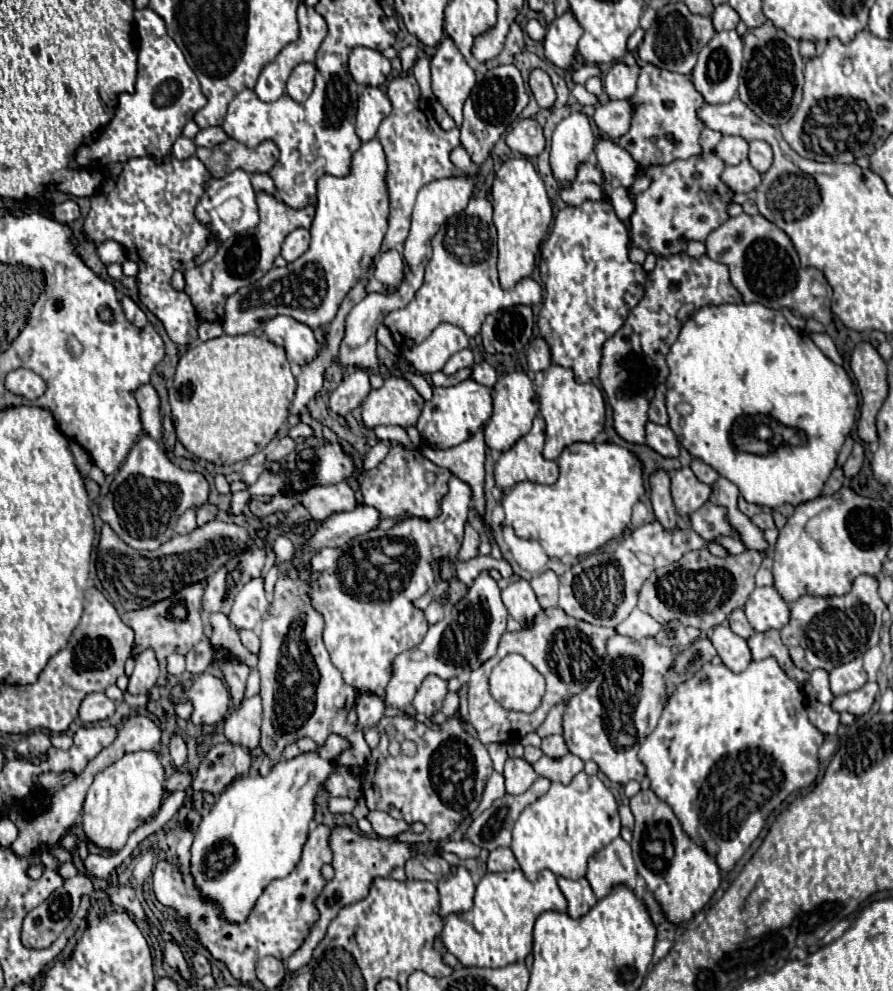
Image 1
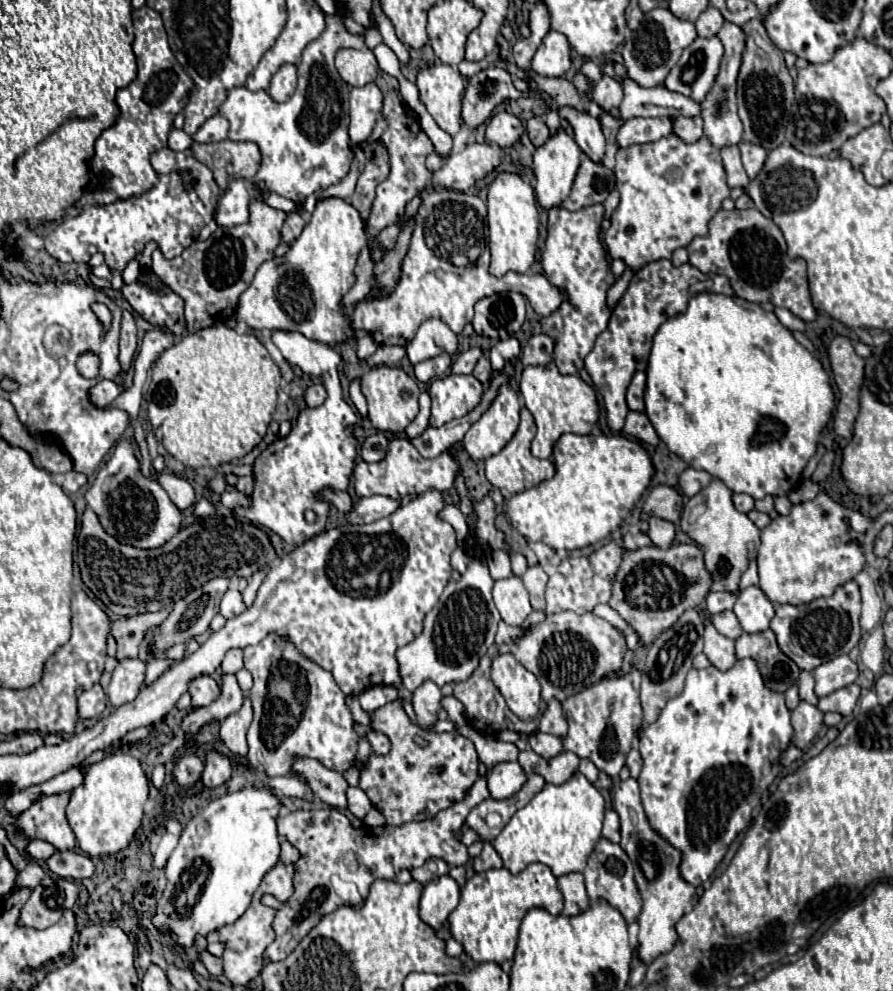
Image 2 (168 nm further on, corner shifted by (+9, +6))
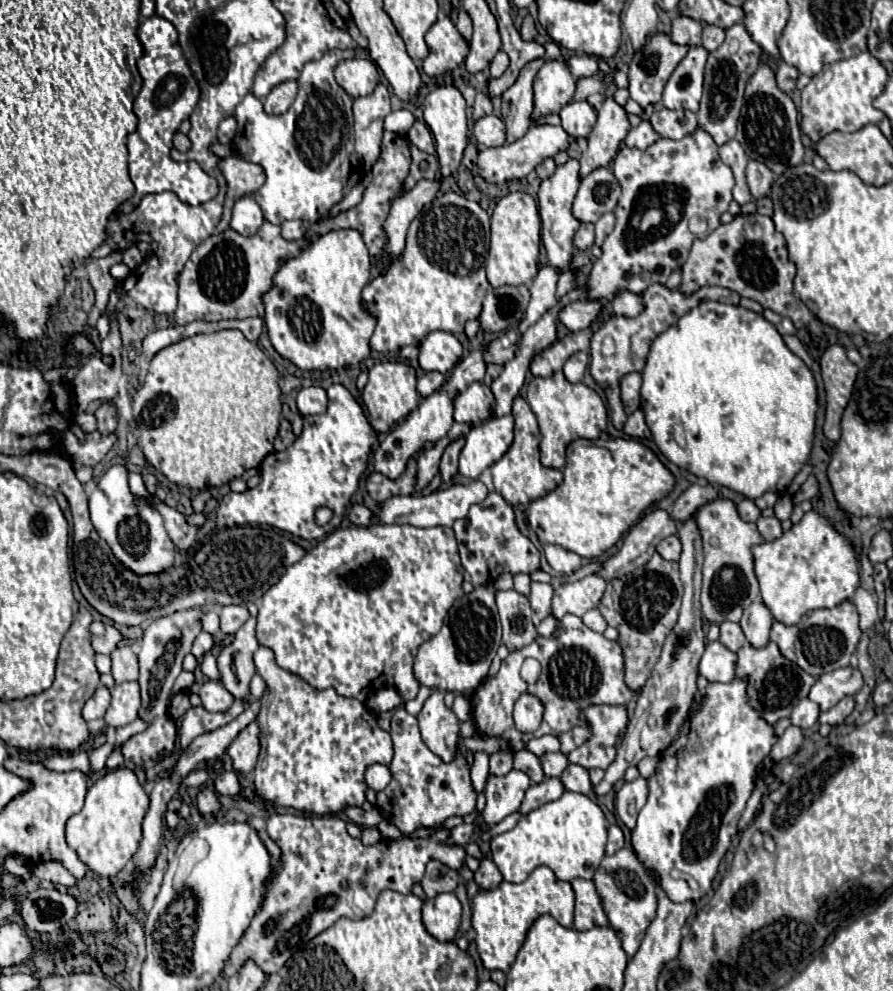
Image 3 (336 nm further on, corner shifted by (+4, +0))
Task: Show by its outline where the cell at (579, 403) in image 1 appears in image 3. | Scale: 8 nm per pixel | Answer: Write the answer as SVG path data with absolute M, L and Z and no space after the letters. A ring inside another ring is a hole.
M554 372L548 378L534 378L528 384L526 400L538 418L538 426L542 432L540 462L548 468L562 470L566 464L566 446L576 438L596 440L608 422L608 414L602 398L582 382L576 384L568 382L562 372Z

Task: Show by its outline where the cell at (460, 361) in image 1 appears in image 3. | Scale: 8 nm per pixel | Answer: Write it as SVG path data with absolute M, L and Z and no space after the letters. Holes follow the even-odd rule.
M426 372L422 378L418 378L418 394L422 398L430 396L432 392L436 392L442 384L444 384L444 376L440 372Z

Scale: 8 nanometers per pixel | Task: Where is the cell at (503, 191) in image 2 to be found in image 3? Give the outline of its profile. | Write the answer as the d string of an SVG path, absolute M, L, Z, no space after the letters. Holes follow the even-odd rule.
M526 192L506 194L494 208L492 230L490 230L490 250L488 250L488 282L492 288L500 286L520 286L532 284L532 278L538 272L540 256L540 214L534 198Z

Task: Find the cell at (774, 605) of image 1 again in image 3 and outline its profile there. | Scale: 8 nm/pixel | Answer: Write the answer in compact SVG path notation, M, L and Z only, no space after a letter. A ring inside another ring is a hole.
M762 600L752 602L746 610L744 616L740 620L740 628L746 636L746 640L754 646L754 648L762 648L770 642L770 626L772 626L774 618L770 614L770 610L764 606Z

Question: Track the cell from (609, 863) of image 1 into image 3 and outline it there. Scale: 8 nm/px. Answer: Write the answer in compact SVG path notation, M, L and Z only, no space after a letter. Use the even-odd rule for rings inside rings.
M622 848L616 854L602 858L602 862L600 862L600 866L594 874L594 884L596 884L596 890L602 898L602 904L604 904L606 916L610 920L610 926L620 936L624 952L632 958L638 952L640 942L642 942L650 922L654 920L656 908L658 908L656 888L654 888L654 882L652 882L650 874L636 860L636 854L630 848Z

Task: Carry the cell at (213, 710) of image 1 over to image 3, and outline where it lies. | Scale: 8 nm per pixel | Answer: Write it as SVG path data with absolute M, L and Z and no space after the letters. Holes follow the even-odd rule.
M206 680L200 686L198 696L202 700L202 706L208 712L226 712L234 702L234 696L224 688L224 684L214 682L214 680Z

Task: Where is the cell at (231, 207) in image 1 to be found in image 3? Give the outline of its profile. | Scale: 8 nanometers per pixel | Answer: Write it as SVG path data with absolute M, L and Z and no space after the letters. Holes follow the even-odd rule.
M244 196L234 204L232 222L230 222L232 230L236 230L242 236L252 236L260 230L262 224L264 224L262 210L252 196Z

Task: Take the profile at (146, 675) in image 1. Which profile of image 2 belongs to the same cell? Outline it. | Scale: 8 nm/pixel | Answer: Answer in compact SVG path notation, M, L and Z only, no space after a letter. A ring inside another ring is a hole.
M125 658L117 664L111 684L107 688L107 696L113 706L123 706L131 702L139 690L143 688L145 680L145 662L139 658Z

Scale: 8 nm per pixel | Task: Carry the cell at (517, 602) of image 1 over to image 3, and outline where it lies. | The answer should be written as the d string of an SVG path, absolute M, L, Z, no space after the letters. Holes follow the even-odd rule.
M516 590L496 592L496 606L502 620L502 642L510 652L524 648L538 638L526 596Z

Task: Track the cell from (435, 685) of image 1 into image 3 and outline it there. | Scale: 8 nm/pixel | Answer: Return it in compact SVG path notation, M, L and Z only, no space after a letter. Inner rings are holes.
M434 692L418 714L418 724L426 746L444 762L452 762L458 752L460 720L444 704L444 694Z

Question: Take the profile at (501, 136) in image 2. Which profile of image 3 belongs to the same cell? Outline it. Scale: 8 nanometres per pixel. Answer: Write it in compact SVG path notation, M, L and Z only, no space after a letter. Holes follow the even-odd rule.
M494 114L478 118L474 122L472 132L474 132L478 144L482 144L482 146L502 146L504 138L506 138L504 122Z

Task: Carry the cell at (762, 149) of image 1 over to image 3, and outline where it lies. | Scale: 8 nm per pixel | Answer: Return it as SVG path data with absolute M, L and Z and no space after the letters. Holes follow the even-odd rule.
M750 160L748 168L746 168L746 180L748 180L748 188L750 188L752 196L754 198L764 198L770 192L774 174L766 164Z

